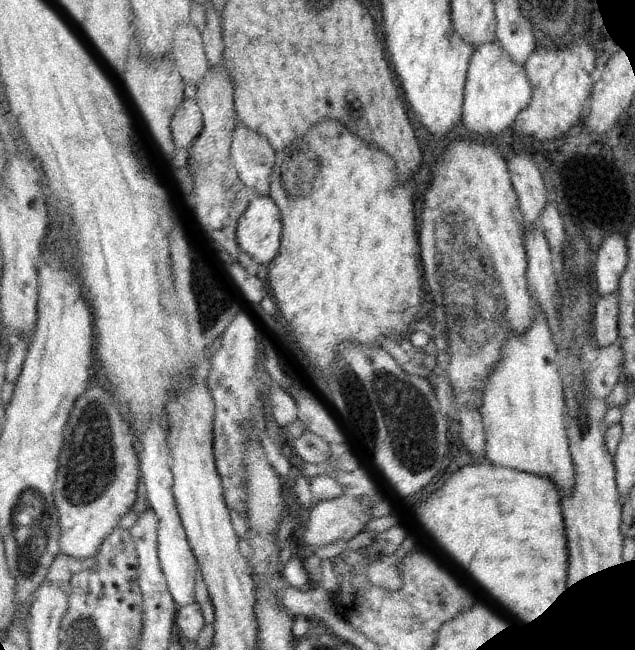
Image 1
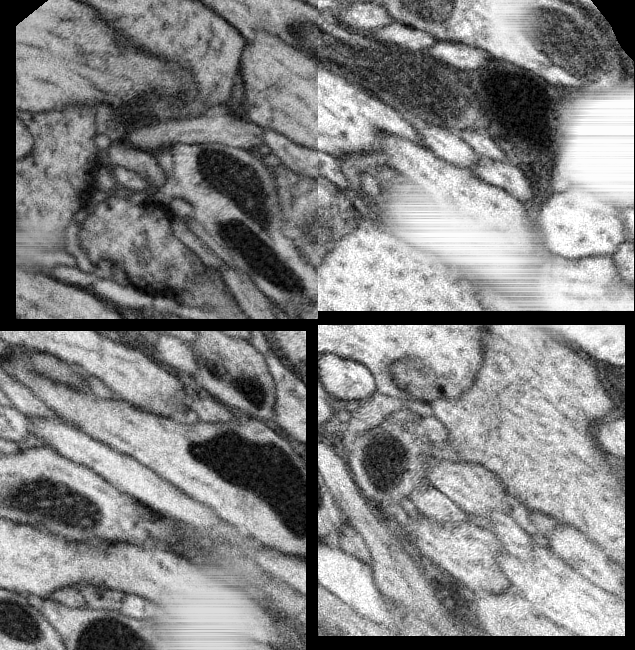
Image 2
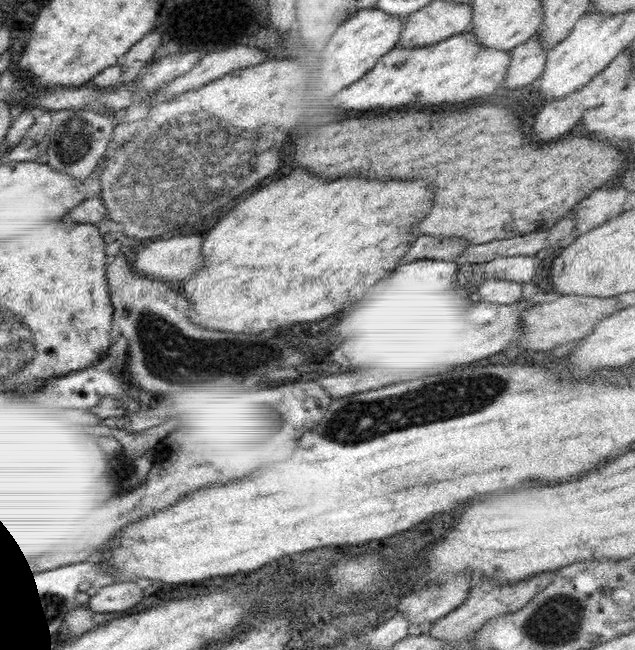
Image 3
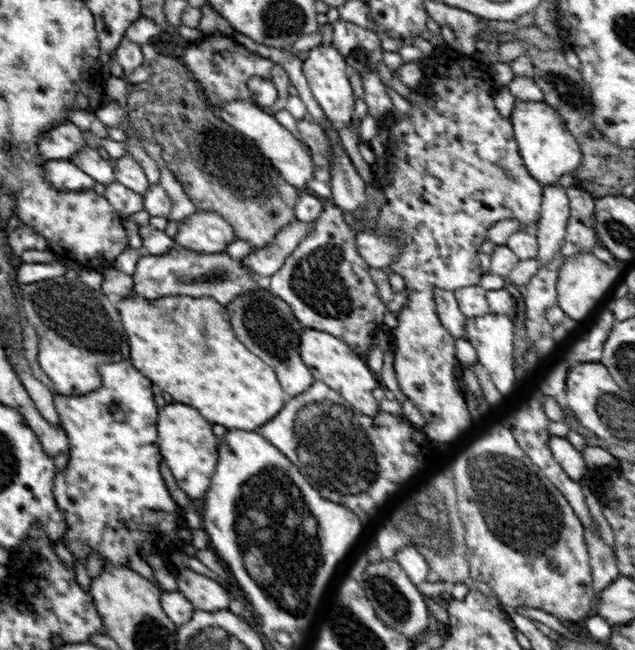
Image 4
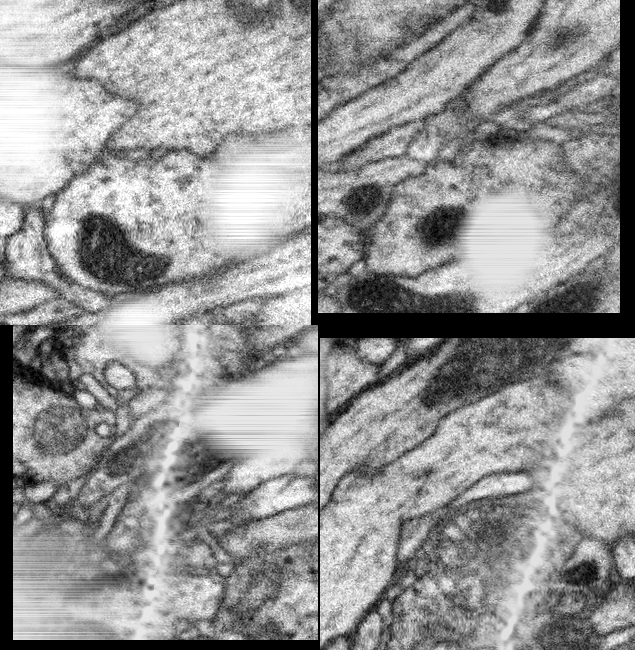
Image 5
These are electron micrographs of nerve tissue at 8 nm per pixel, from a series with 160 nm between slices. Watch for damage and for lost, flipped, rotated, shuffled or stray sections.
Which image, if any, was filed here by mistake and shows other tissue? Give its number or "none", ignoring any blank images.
4

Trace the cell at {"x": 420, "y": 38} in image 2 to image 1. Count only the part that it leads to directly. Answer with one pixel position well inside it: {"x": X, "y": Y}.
{"x": 605, "y": 313}

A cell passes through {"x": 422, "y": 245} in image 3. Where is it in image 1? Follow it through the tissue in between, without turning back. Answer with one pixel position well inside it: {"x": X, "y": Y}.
{"x": 253, "y": 159}

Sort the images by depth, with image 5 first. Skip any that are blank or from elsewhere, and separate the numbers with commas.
5, 2, 1, 3

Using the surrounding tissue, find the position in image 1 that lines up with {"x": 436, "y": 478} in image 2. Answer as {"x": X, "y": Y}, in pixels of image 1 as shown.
{"x": 205, "y": 109}

